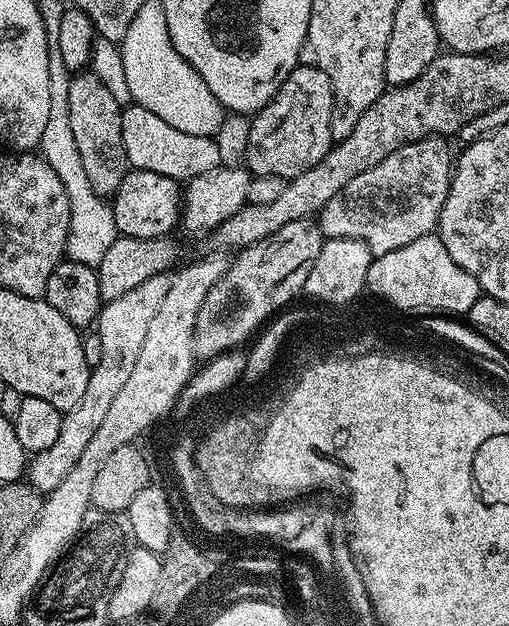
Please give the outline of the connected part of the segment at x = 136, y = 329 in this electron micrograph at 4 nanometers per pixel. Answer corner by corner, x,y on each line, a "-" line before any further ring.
169,274
151,276
151,280
143,280
139,288
131,288
131,292
119,296
119,300
111,300
102,305
101,313
97,315
95,333
103,343
103,356
99,364
91,367
87,388
79,404
62,413
59,440
55,440
51,448
43,448
43,452
28,459
27,482
38,495
44,496
59,488
63,476
67,476
67,472
75,468
75,460
83,456
83,448
87,448
91,436
95,436
99,423
103,421
103,416
107,416
111,403
115,401
115,395
123,389
123,383
131,377
131,372
135,369
135,360
139,357
139,351
143,349
144,338
147,337
147,328
155,312
159,312
159,304
163,304
172,283
173,279

